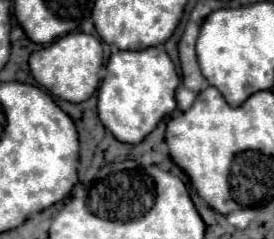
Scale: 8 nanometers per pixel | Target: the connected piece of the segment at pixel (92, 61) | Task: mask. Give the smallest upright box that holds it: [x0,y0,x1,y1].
[29,31,103,103]

